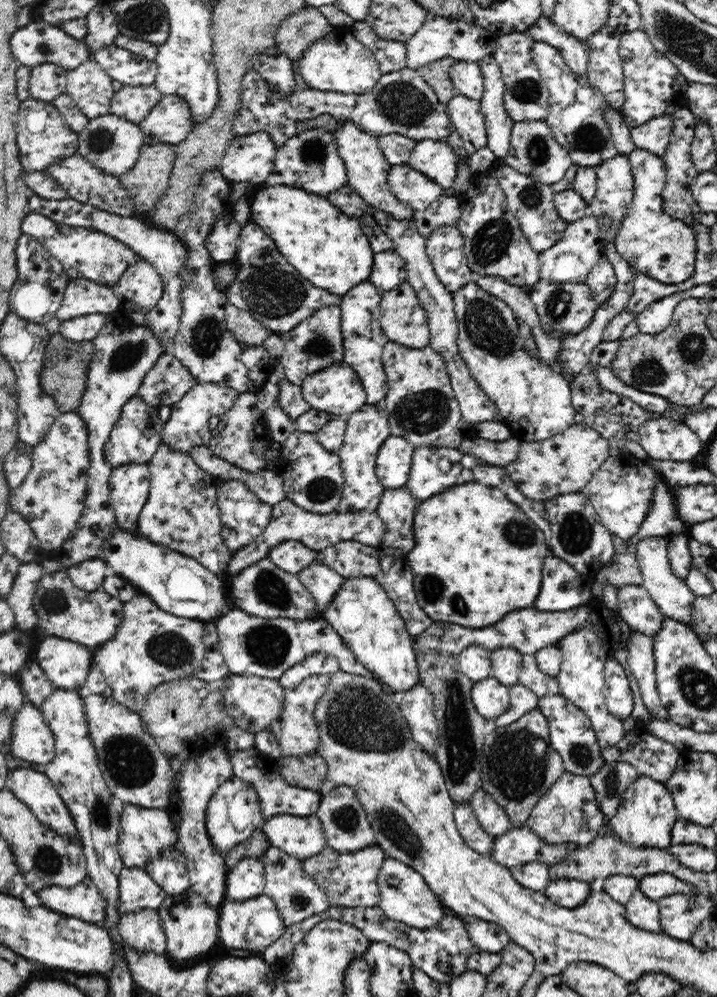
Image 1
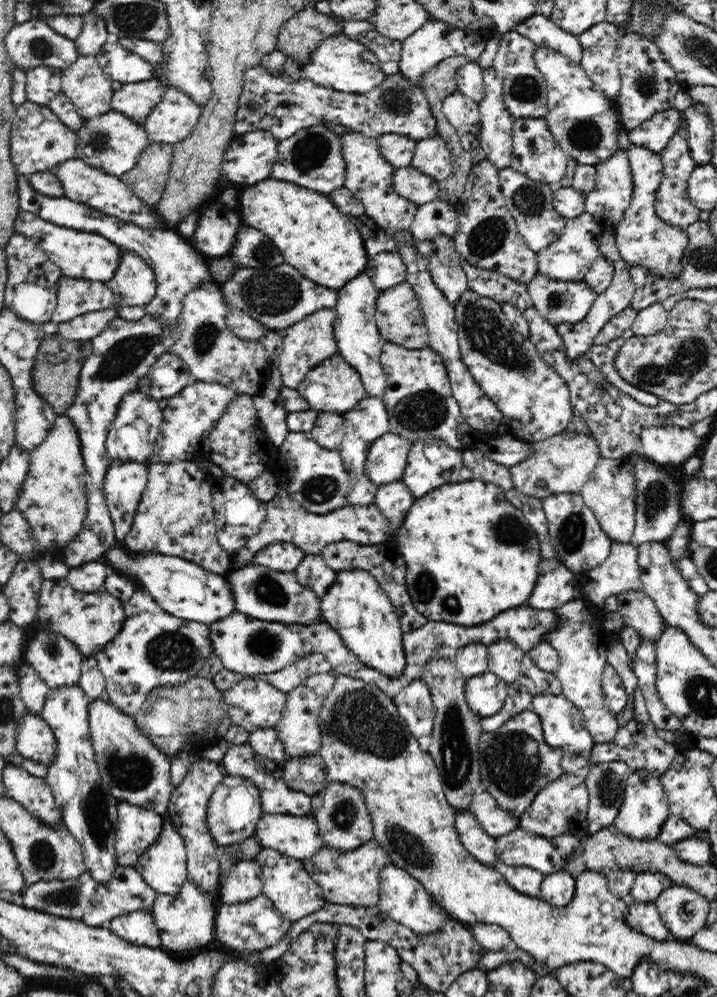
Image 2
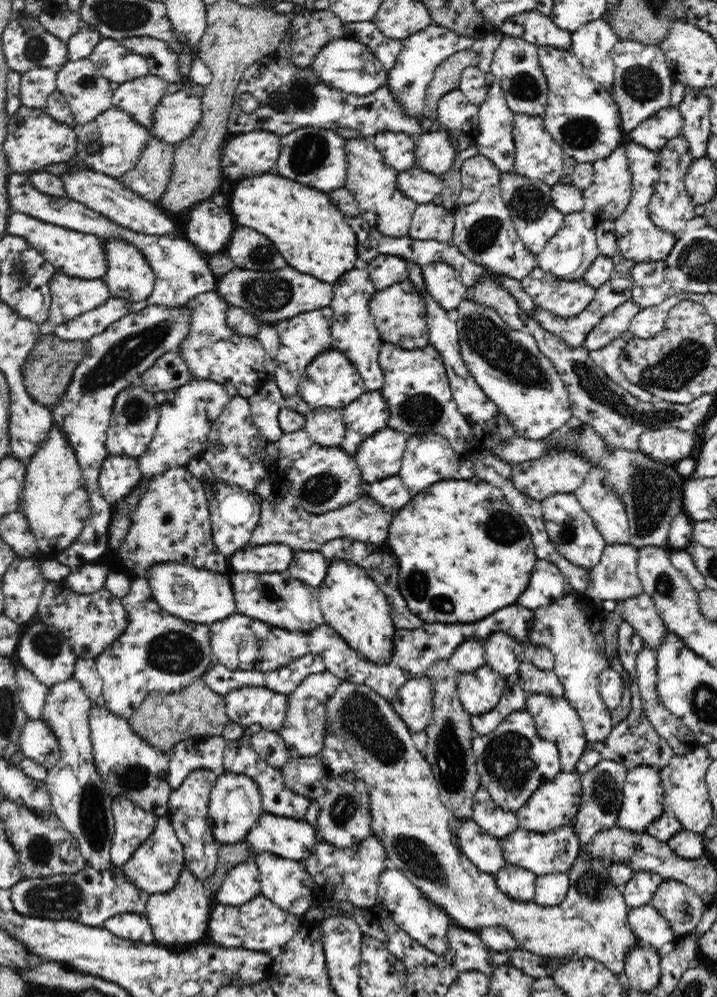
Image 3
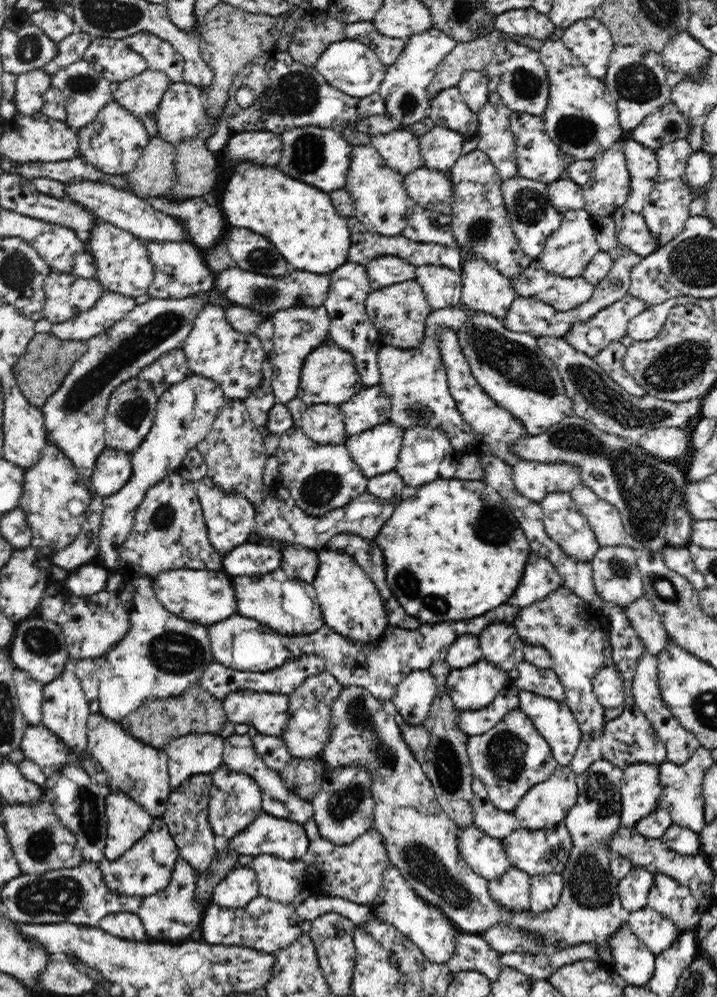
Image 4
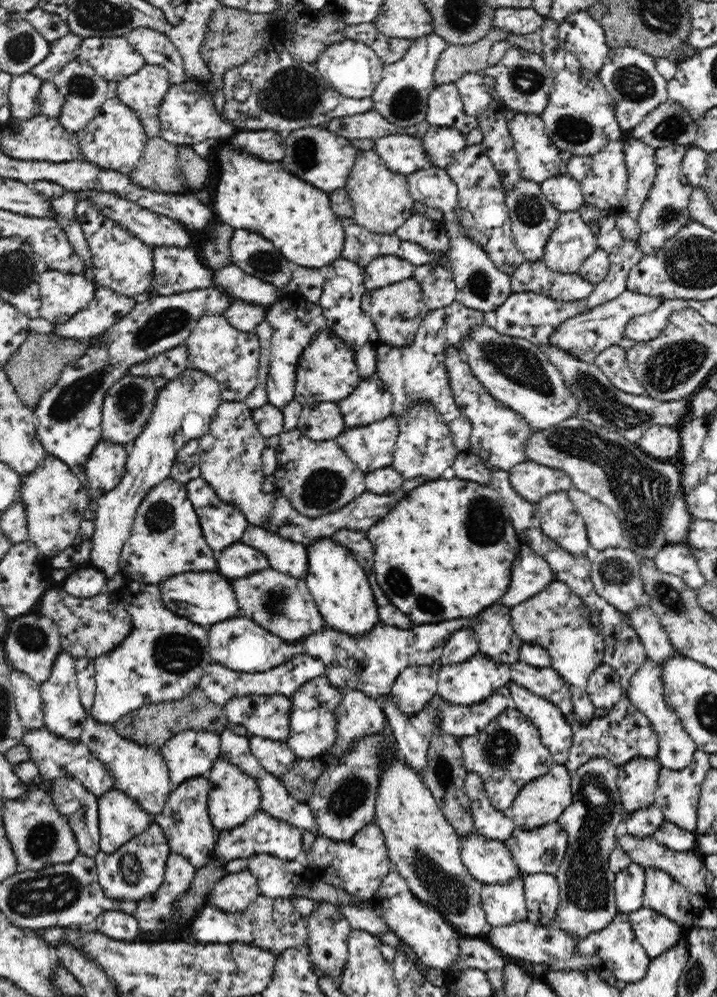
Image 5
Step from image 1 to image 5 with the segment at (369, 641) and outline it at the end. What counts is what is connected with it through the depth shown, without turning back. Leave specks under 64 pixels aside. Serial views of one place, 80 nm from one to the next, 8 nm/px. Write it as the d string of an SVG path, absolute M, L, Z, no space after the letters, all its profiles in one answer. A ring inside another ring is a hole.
M331 537L317 539L315 542L306 545L308 570L304 581L312 594L315 605L319 609L320 615L324 618L327 627L344 632L346 634L364 634L380 623L377 612L376 601L372 587L368 583L366 571L360 566L356 556L347 547L342 547Z

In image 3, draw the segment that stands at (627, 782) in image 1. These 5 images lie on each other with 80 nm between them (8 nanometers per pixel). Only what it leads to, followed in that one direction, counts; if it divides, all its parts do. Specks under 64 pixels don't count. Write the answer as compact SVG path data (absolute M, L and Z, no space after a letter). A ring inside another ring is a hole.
M341 681L340 686L336 689L336 692L328 699L327 702L327 733L325 736L324 746L320 752L320 758L325 765L325 768L328 770L330 777L339 778L346 777L350 774L353 778L359 778L366 783L368 796L370 799L370 808L372 815L372 830L384 845L387 854L387 860L389 866L401 870L404 873L404 876L414 884L414 886L420 889L423 896L428 900L432 901L434 905L440 907L452 920L453 924L456 924L458 927L463 929L477 931L478 929L483 929L489 926L502 926L507 928L510 931L510 934L518 941L518 944L521 948L526 949L527 951L532 952L538 956L542 957L554 957L558 960L573 960L573 959L582 959L582 958L592 958L604 964L605 968L608 968L615 975L624 973L624 959L626 950L630 950L634 944L642 944L640 940L637 940L636 935L632 932L632 928L628 924L627 912L630 908L626 905L624 897L622 896L622 890L612 882L612 877L609 875L609 864L606 859L593 858L589 852L587 852L587 844L598 834L599 832L613 829L617 825L617 818L619 815L620 807L622 806L623 801L623 792L622 788L624 786L624 781L626 780L626 774L628 769L624 766L621 766L619 763L614 761L601 761L596 764L592 770L582 773L579 775L580 784L582 787L582 794L580 794L580 806L576 810L576 816L570 826L576 837L578 837L578 854L576 854L576 860L572 862L573 877L574 882L571 883L568 887L568 892L564 896L564 900L557 904L556 906L540 906L536 905L534 901L520 902L518 900L512 900L510 897L504 895L500 892L498 886L496 886L496 881L494 881L494 876L491 874L486 874L480 872L476 869L476 866L465 857L465 854L462 852L462 849L459 847L459 842L457 841L457 831L461 827L461 821L454 817L454 813L450 812L450 809L444 806L444 803L440 800L438 796L439 786L437 785L434 775L432 775L431 765L420 755L420 752L416 749L414 742L412 741L412 736L406 728L406 723L396 714L396 711L392 708L391 702L380 697L376 691L372 690L369 686L354 684L351 682Z

